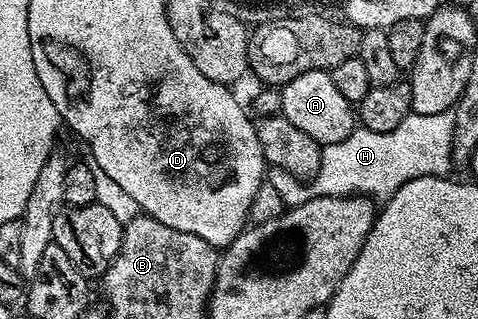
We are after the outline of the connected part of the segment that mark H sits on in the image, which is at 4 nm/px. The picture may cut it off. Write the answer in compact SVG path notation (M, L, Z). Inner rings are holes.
M454 110L428 115L407 115L397 129L389 133L373 133L356 129L345 137L345 141L326 144L319 152L319 168L310 179L299 179L291 171L271 167L265 179L281 193L288 208L300 207L305 201L317 197L341 197L353 195L372 201L386 201L409 181L417 177L446 176L452 170Z

